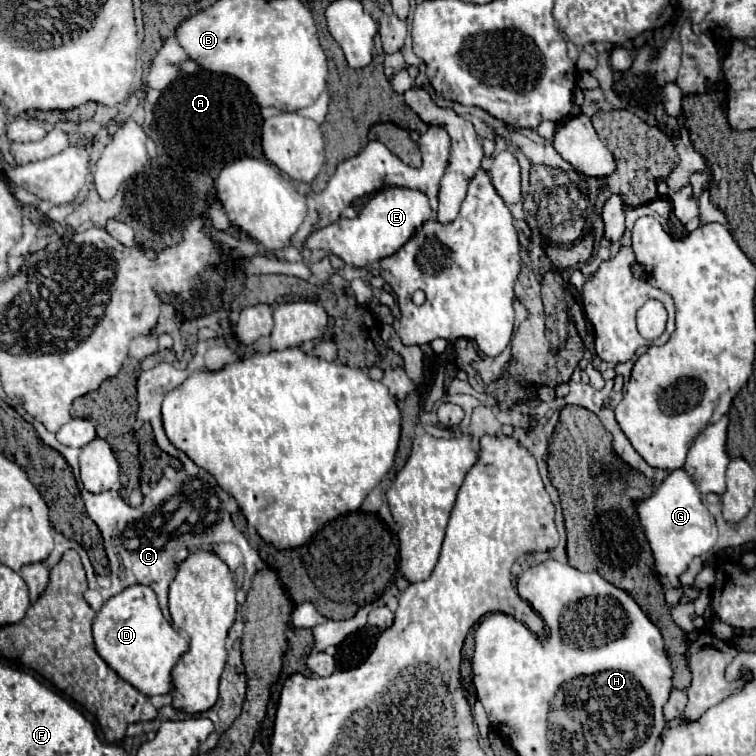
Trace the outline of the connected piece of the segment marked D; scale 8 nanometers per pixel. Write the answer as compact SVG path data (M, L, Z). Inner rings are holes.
M136 584L106 600L94 618L92 634L102 660L136 690L146 696L168 694L172 690L170 672L176 660L188 650L188 640L162 616L152 588Z

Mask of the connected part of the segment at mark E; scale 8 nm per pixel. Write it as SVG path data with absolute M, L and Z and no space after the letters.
M390 186L376 192L356 218L352 220L340 218L330 226L312 232L306 240L306 246L310 250L316 250L316 248L328 250L340 256L346 264L364 268L366 264L378 262L380 258L394 254L416 232L416 228L420 228L430 218L432 218L432 210L424 192Z

